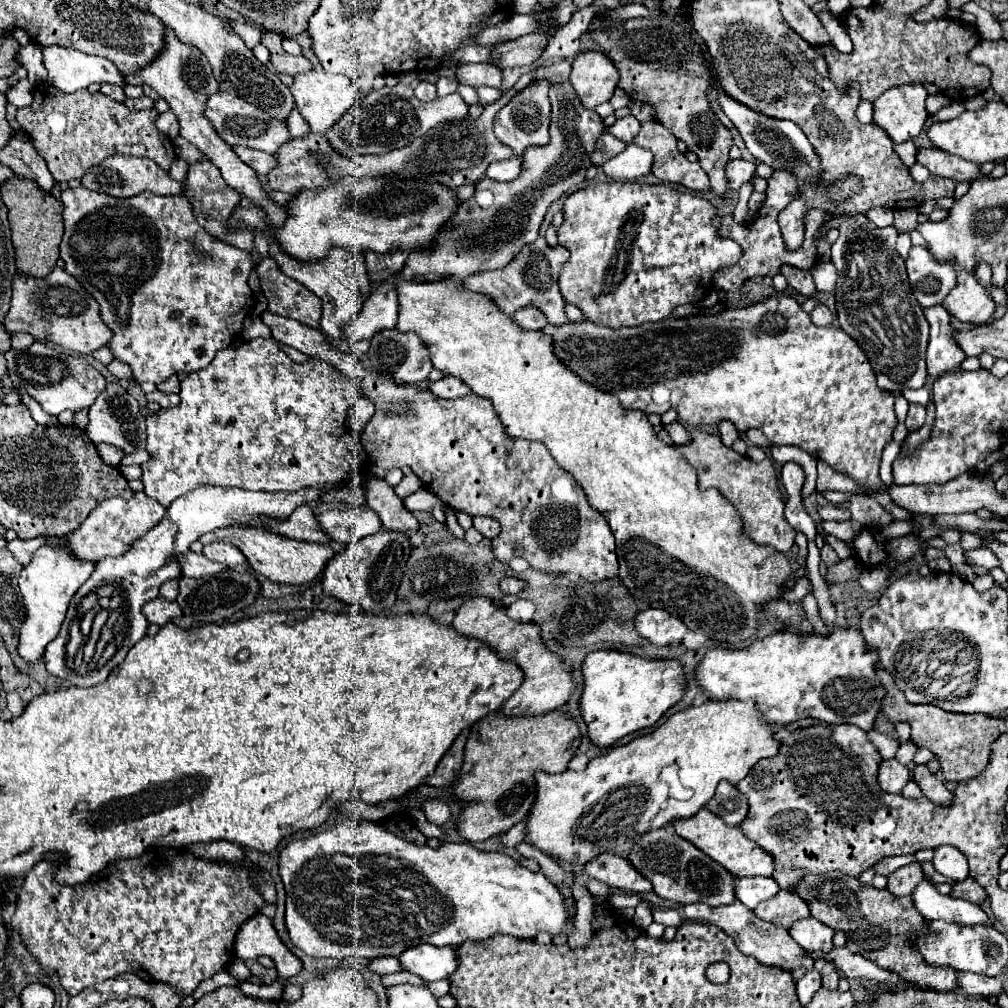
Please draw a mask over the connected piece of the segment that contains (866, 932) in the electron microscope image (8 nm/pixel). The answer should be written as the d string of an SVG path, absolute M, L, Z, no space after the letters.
M829 872L823 876L807 876L795 886L795 892L807 900L811 908L811 916L819 918L827 926L835 930L843 930L847 936L847 950L861 954L863 958L875 962L879 968L897 972L911 984L919 984L923 990L937 992L953 992L959 990L957 972L951 968L931 966L907 944L907 932L911 928L919 928L923 924L923 916L915 904L911 904L909 896L893 896L889 890L877 890L873 886L861 886L857 880L843 876L841 872Z

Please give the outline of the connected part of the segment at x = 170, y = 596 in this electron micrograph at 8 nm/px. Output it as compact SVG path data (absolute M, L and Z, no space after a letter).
M173 579L165 582L159 591L159 596L166 600L175 601L179 592L179 579Z

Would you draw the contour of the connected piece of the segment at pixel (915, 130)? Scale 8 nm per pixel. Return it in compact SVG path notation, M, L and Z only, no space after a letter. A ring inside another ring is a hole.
M923 84L889 88L873 102L873 122L883 128L893 142L913 140L919 136L927 120L927 96L929 94Z

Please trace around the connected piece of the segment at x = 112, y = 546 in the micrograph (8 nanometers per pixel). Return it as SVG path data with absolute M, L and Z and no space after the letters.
M135 492L131 500L109 498L109 500L103 500L99 504L99 508L95 508L87 516L87 520L75 532L71 532L65 540L69 542L69 546L77 558L97 562L105 556L127 552L127 548L131 548L131 544L139 536L143 536L143 532L151 532L151 528L155 528L155 524L159 524L159 518L163 514L165 514L165 508L157 500L151 500L145 492Z

